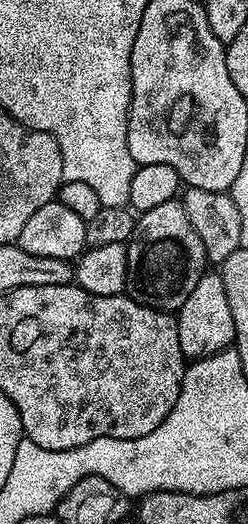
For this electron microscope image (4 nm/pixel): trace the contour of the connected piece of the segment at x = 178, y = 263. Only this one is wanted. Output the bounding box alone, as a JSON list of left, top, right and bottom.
[126,199,209,313]

